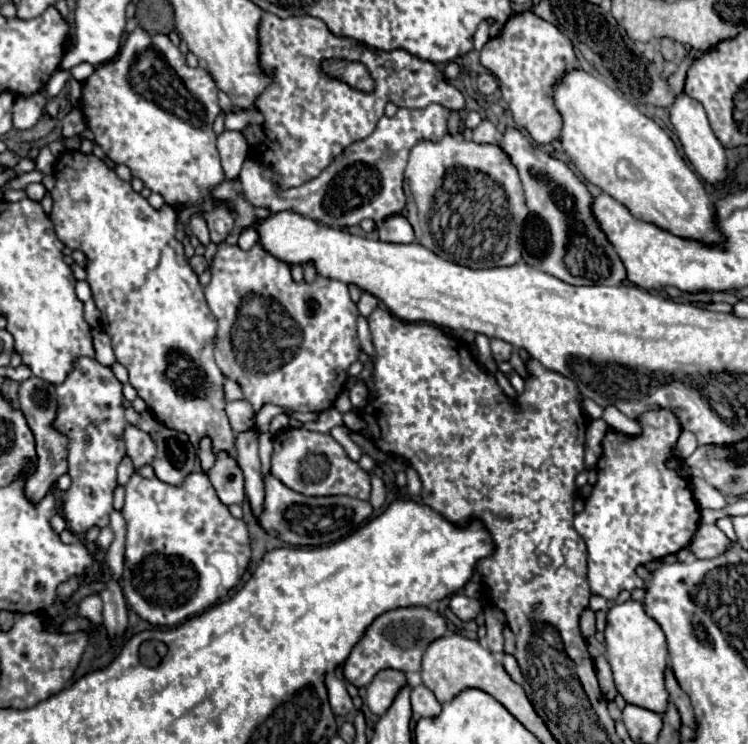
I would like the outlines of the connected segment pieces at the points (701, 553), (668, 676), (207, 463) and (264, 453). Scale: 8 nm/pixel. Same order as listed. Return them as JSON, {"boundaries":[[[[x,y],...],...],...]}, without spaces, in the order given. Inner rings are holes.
{"boundaries":[[[[699,525],[689,549],[697,559],[713,559],[729,547],[729,539],[717,525]]],[[[671,667],[665,669],[665,687],[669,691],[669,697],[671,701],[677,705],[677,711],[681,715],[681,723],[687,725],[687,727],[695,727],[695,717],[693,717],[693,707],[689,703],[689,697],[683,693],[683,689],[679,687]]],[[[205,435],[199,441],[199,459],[203,465],[203,471],[207,473],[213,467],[213,449],[211,449],[211,439]]],[[[259,433],[259,455],[261,455],[263,473],[269,471],[271,453],[273,453],[273,435],[271,433]]]]}

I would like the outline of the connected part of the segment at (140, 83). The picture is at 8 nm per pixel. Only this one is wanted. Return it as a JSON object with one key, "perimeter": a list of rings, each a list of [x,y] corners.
{"perimeter":[[[135,27],[135,31],[129,33],[129,35],[125,37],[125,43],[123,43],[121,51],[117,53],[117,57],[111,59],[111,61],[107,61],[107,63],[103,63],[103,65],[99,65],[99,67],[95,67],[95,73],[93,73],[89,79],[83,81],[81,111],[83,111],[83,115],[85,115],[87,127],[91,129],[93,137],[95,137],[95,143],[107,153],[107,157],[109,157],[113,163],[125,163],[125,165],[131,169],[133,177],[139,177],[139,179],[145,183],[145,187],[149,187],[151,191],[163,195],[165,203],[171,203],[171,205],[173,205],[173,203],[183,203],[183,205],[187,205],[187,209],[183,209],[183,211],[179,213],[179,223],[185,223],[185,221],[189,219],[191,213],[197,213],[197,211],[199,211],[199,213],[203,213],[205,219],[207,219],[207,225],[209,225],[211,241],[213,241],[213,243],[221,243],[223,237],[229,235],[229,231],[231,231],[231,229],[229,229],[229,215],[233,215],[233,213],[227,211],[229,205],[227,205],[227,203],[221,203],[221,201],[215,201],[213,197],[209,197],[209,189],[211,189],[211,187],[217,187],[219,183],[225,181],[225,175],[223,175],[223,169],[221,169],[221,161],[219,161],[219,153],[217,153],[217,149],[215,149],[215,133],[211,131],[211,125],[213,125],[215,117],[221,113],[221,107],[219,107],[219,103],[217,103],[217,85],[213,83],[211,75],[209,75],[205,69],[199,69],[199,67],[197,67],[197,69],[191,69],[191,67],[185,63],[185,57],[181,55],[181,51],[171,43],[171,39],[169,39],[167,35],[149,35],[145,29]]]}

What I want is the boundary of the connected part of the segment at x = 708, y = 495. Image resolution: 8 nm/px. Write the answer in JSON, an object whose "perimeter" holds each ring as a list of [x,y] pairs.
{"perimeter":[[[699,477],[691,479],[693,483],[693,493],[695,493],[695,499],[699,503],[701,509],[715,509],[715,511],[721,511],[723,507],[727,507],[727,501],[723,497],[721,491],[713,489],[711,485],[707,485],[705,481],[701,481]]]}

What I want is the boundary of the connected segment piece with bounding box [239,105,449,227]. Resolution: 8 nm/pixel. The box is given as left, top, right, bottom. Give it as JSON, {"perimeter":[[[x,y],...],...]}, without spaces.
{"perimeter":[[[429,105],[425,109],[401,107],[391,119],[381,117],[369,137],[349,145],[319,177],[289,191],[283,191],[273,181],[271,171],[253,159],[247,159],[239,175],[243,195],[255,207],[267,207],[275,213],[293,211],[321,225],[353,227],[365,217],[379,223],[381,219],[397,215],[405,207],[403,173],[411,147],[423,137],[429,141],[439,141],[447,133],[447,117],[449,109],[441,105]]]}

